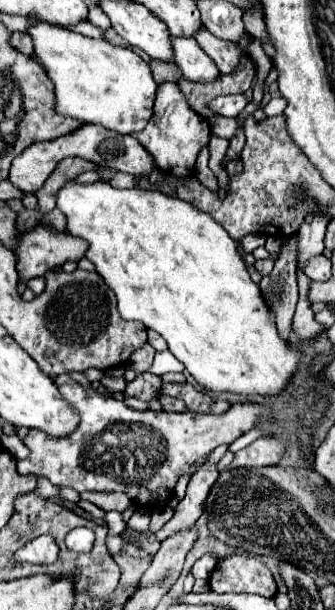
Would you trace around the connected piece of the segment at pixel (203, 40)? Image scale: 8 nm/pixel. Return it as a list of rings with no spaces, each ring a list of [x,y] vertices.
[[[204,26],[194,34],[198,46],[214,60],[214,64],[218,66],[218,70],[222,74],[234,70],[234,66],[238,66],[238,44],[236,42],[224,42],[216,36],[212,36],[208,30],[204,30]]]

